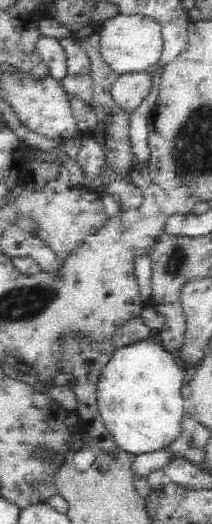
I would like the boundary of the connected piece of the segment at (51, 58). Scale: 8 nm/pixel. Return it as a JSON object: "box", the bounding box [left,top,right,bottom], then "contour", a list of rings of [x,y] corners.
{"box":[37,35,70,85],"contour":[[[42,35],[37,42],[37,52],[49,67],[51,77],[59,85],[65,85],[65,78],[70,75],[69,63],[67,63],[67,51],[59,40],[59,38]]]}

